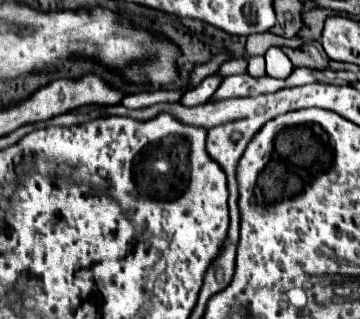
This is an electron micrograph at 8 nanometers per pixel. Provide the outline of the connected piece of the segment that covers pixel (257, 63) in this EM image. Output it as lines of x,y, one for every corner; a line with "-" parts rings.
248,56
248,74
254,76
254,78
266,74
266,70
264,70
264,56

